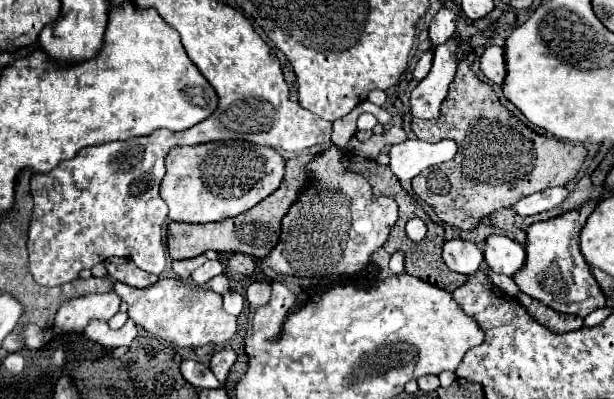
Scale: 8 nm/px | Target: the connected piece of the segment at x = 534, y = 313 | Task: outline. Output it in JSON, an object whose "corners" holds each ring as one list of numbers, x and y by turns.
{"corners":[[518,294,516,298,534,320,544,324,552,332,572,332,572,330,578,330,578,328,584,326,584,320,580,316,560,314,560,312,544,306,540,300,534,300,534,298,526,296,526,294,522,294,522,296]]}

